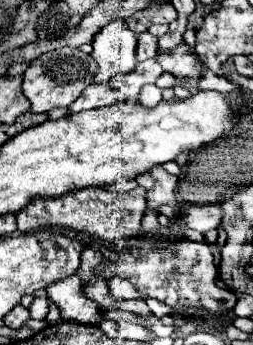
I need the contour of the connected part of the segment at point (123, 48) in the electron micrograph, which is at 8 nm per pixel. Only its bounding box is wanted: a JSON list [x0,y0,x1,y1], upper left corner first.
[91,21,137,83]

